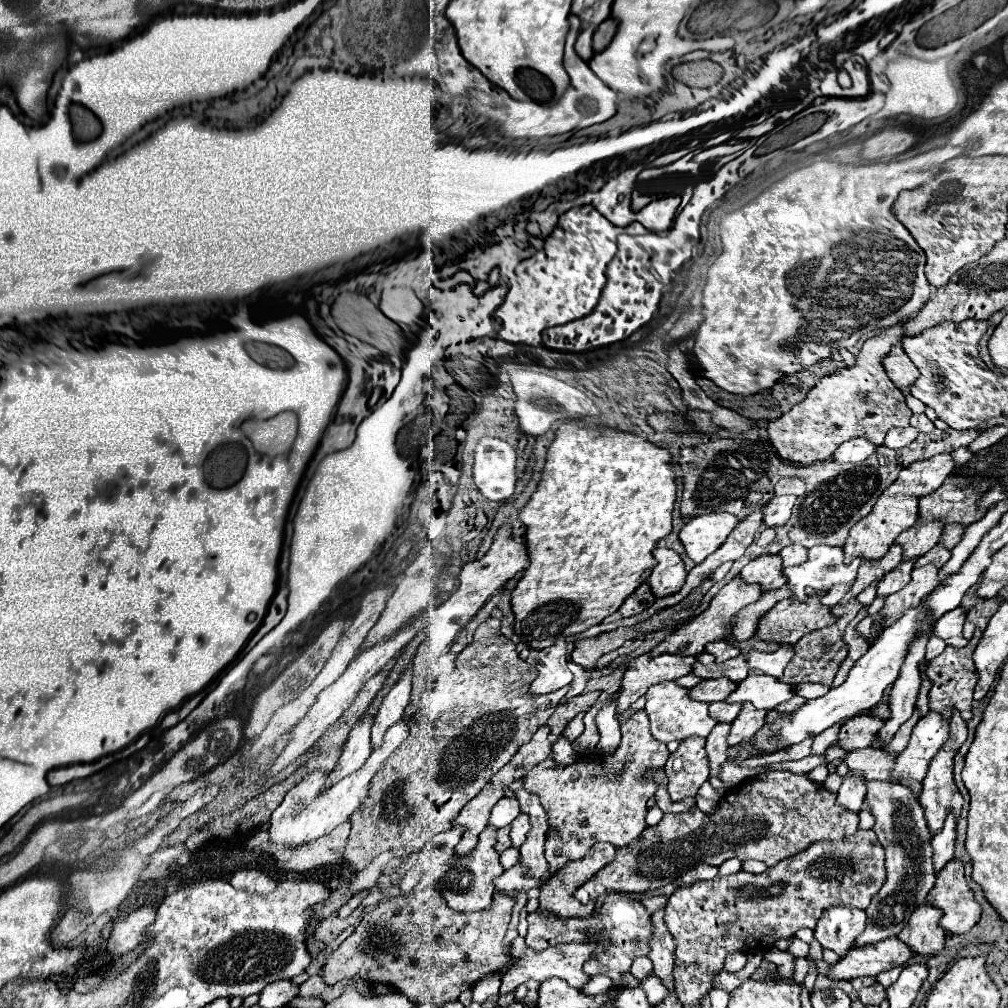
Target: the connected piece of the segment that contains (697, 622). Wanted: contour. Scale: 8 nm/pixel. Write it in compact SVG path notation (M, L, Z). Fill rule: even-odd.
M735 576L729 584L725 584L717 596L711 600L709 608L705 612L701 612L697 618L693 618L689 624L685 624L683 628L675 630L673 634L669 634L661 644L657 644L651 654L701 654L705 644L709 642L715 642L715 640L721 640L725 638L725 634L729 632L729 628L735 624L735 616L739 614L739 610L743 610L745 606L757 602L763 594L763 588L761 584L747 584L741 580L741 576Z

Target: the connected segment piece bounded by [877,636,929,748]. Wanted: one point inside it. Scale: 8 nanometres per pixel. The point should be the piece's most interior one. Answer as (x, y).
(903, 696)

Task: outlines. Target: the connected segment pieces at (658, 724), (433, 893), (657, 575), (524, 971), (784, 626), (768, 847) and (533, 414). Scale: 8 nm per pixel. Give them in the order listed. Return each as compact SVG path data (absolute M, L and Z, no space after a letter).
M663 682L663 684L655 684L647 690L645 694L647 698L647 704L645 704L645 712L651 720L651 734L659 740L659 742L673 742L673 740L685 740L689 736L701 736L705 738L711 728L717 724L707 708L709 704L707 702L697 702L697 700L691 700L689 698L689 690L677 686L675 682Z
M425 888L425 890L421 890L421 892L411 892L411 894L407 894L407 896L391 898L391 900L387 900L387 902L381 902L373 912L367 912L367 914L361 918L361 922L359 922L359 926L355 928L355 932L353 932L347 940L343 940L343 944L341 944L333 954L327 956L327 962L325 962L325 966L323 966L323 980L325 980L327 984L337 984L339 980L359 976L359 978L365 978L365 980L369 980L369 982L383 982L383 984L393 986L397 992L409 996L409 1000L411 1000L413 1004L429 1002L429 1004L435 1004L435 1006L443 1006L443 1004L447 1004L447 1002L455 1002L455 1000L459 998L459 994L465 992L465 990L469 990L477 980L481 980L483 976L487 976L487 974L491 974L491 972L501 970L501 968L507 964L507 948L503 946L503 938L505 938L505 932L507 932L507 926L509 926L509 920L511 920L511 910L513 910L513 906L515 906L515 900L513 900L513 898L509 898L509 896L505 896L505 894L495 894L495 896L493 896L493 906L487 908L487 910L479 910L479 912L457 912L457 910L451 910L451 908L447 906L447 902L443 900L443 896L439 896L439 890L435 890L435 888Z
M653 548L653 558L657 560L657 566L651 570L647 584L655 598L663 598L669 594L675 594L685 584L687 570L683 566L683 560L677 552L669 548Z
M601 940L599 946L597 946L597 944L587 944L587 946L583 946L583 944L559 944L559 946L547 948L547 950L543 950L543 952L535 952L535 950L527 948L525 954L523 954L523 958L519 960L519 964L517 964L517 966L511 966L509 972L503 976L499 994L513 992L519 984L523 984L523 982L527 982L527 980L531 980L531 978L537 980L537 982L545 982L547 978L561 978L561 980L565 980L565 982L567 982L569 986L573 986L573 988L583 988L583 984L589 980L589 976L583 972L585 960L587 960L597 948L605 948L605 946L607 946L607 940Z
M807 588L807 598L803 602L785 598L771 608L771 612L759 622L757 638L773 640L777 644L797 644L807 632L825 628L837 618L831 614L829 606L821 604L819 592Z
M773 770L767 774L757 774L755 778L743 780L739 786L729 790L723 796L723 800L719 800L719 806L713 814L705 814L695 808L683 814L665 814L657 826L645 828L637 840L633 840L623 848L617 848L615 860L607 864L603 870L599 870L591 878L591 882L575 890L573 896L579 902L589 902L589 900L597 900L601 894L607 892L623 892L623 894L647 892L673 882L675 878L683 876L683 872L695 868L695 864L719 866L729 858L761 860L771 868L777 862L803 852L807 846L819 840L839 840L843 836L855 834L857 824L859 824L859 816L837 804L835 794L829 792L823 784L811 782L807 774L793 774L789 770Z
M513 370L509 372L509 376L511 376L513 392L517 396L515 414L519 418L519 430L527 436L543 436L555 422L579 420L579 418L589 418L599 414L597 406L585 392L557 378L539 372L529 372L529 370Z

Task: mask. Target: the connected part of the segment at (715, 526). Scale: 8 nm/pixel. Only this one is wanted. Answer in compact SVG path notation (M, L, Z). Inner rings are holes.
M711 512L695 516L681 528L679 540L685 546L687 556L699 564L727 540L727 536L737 524L739 518L729 512Z

